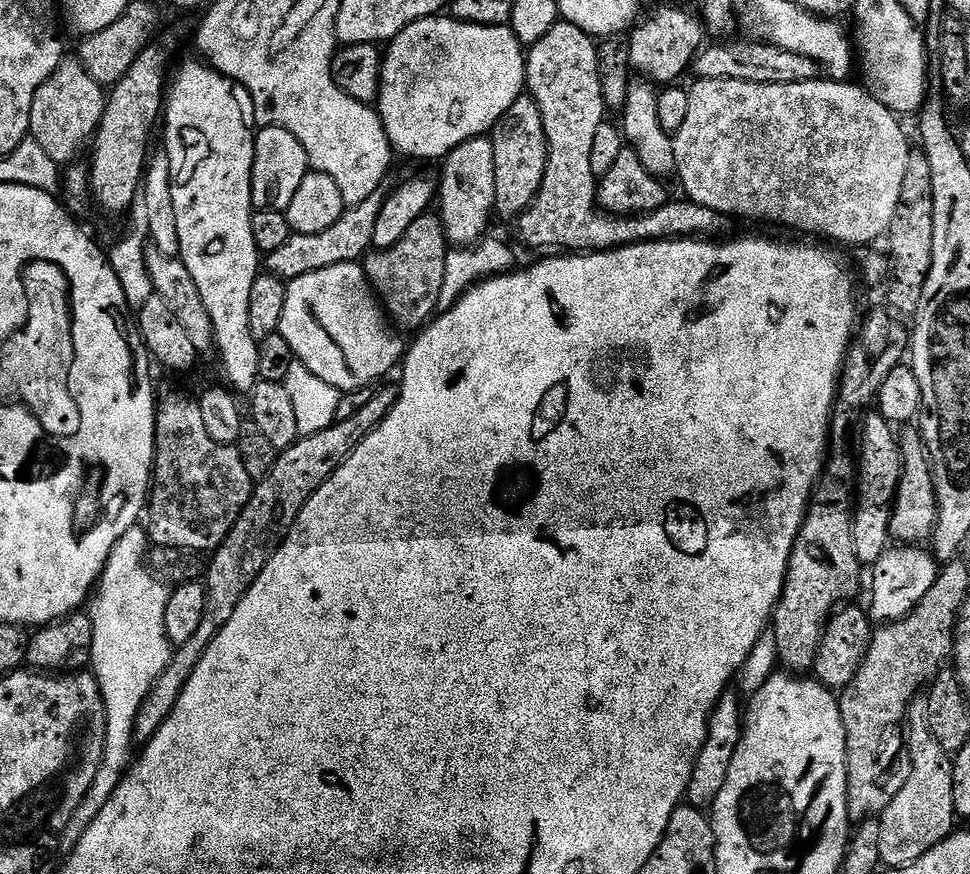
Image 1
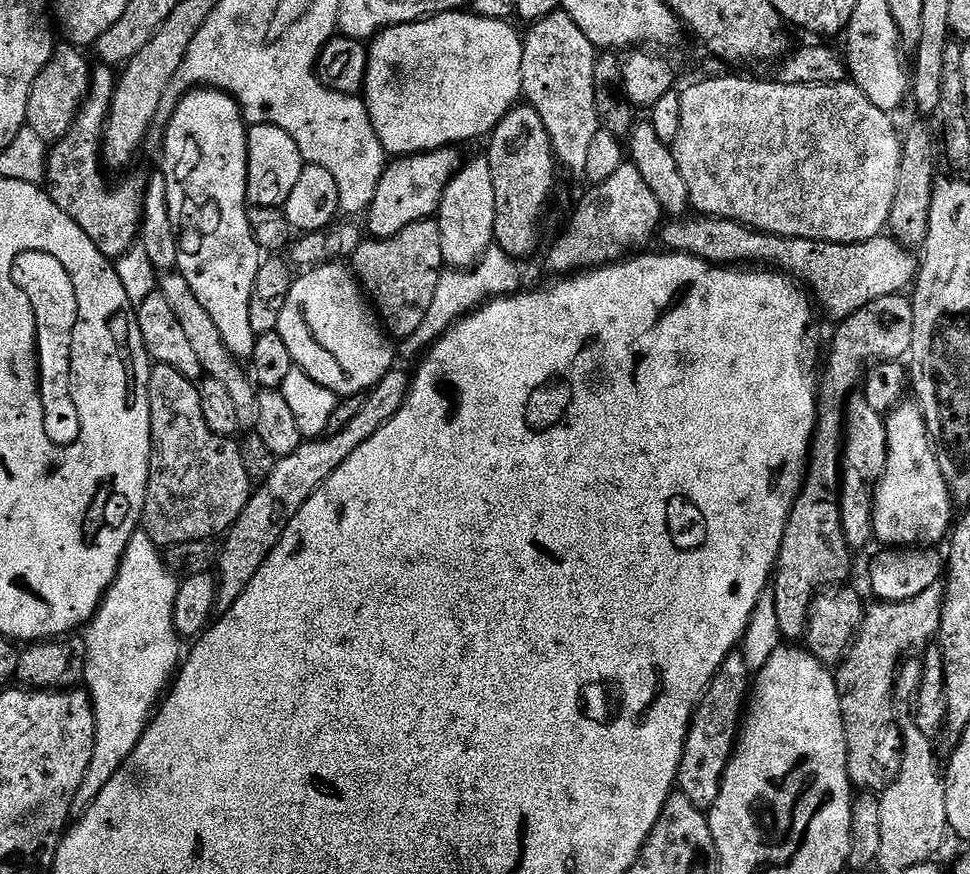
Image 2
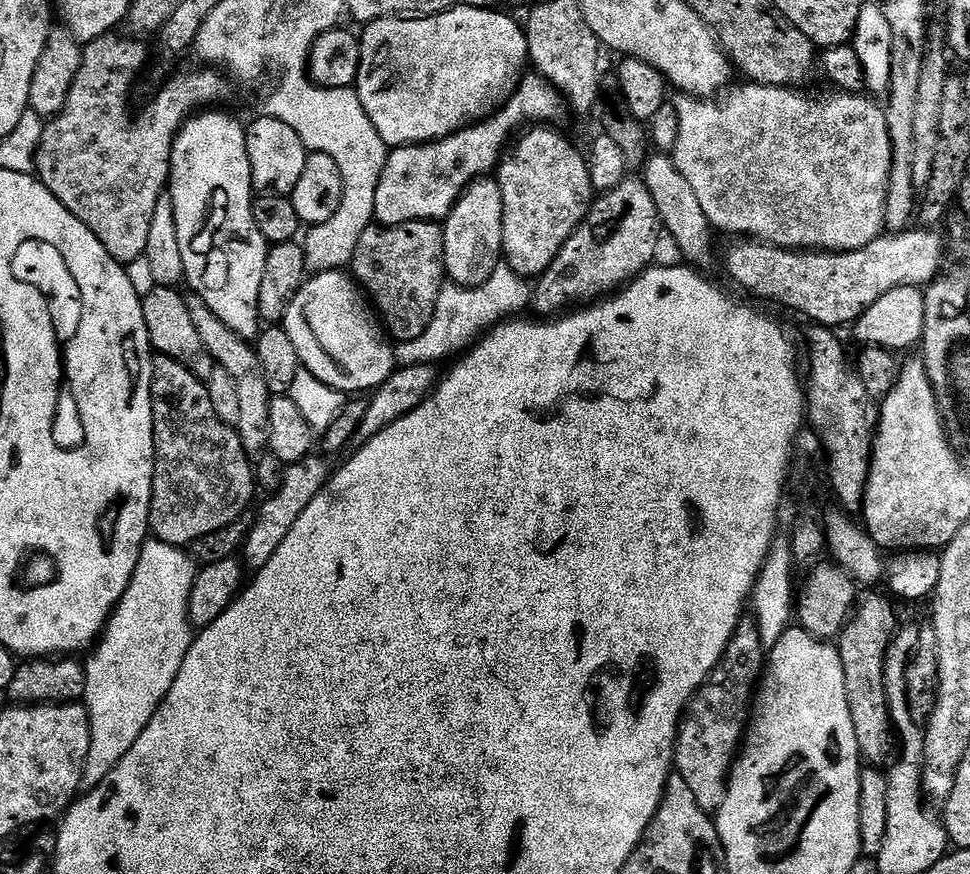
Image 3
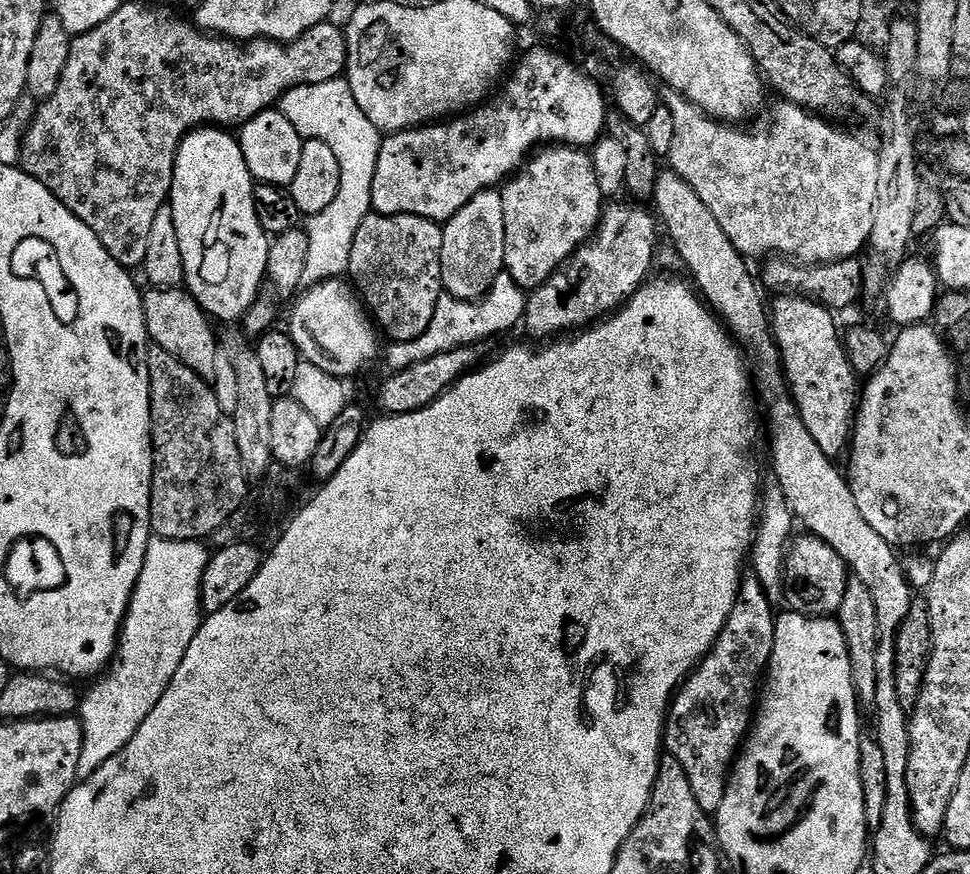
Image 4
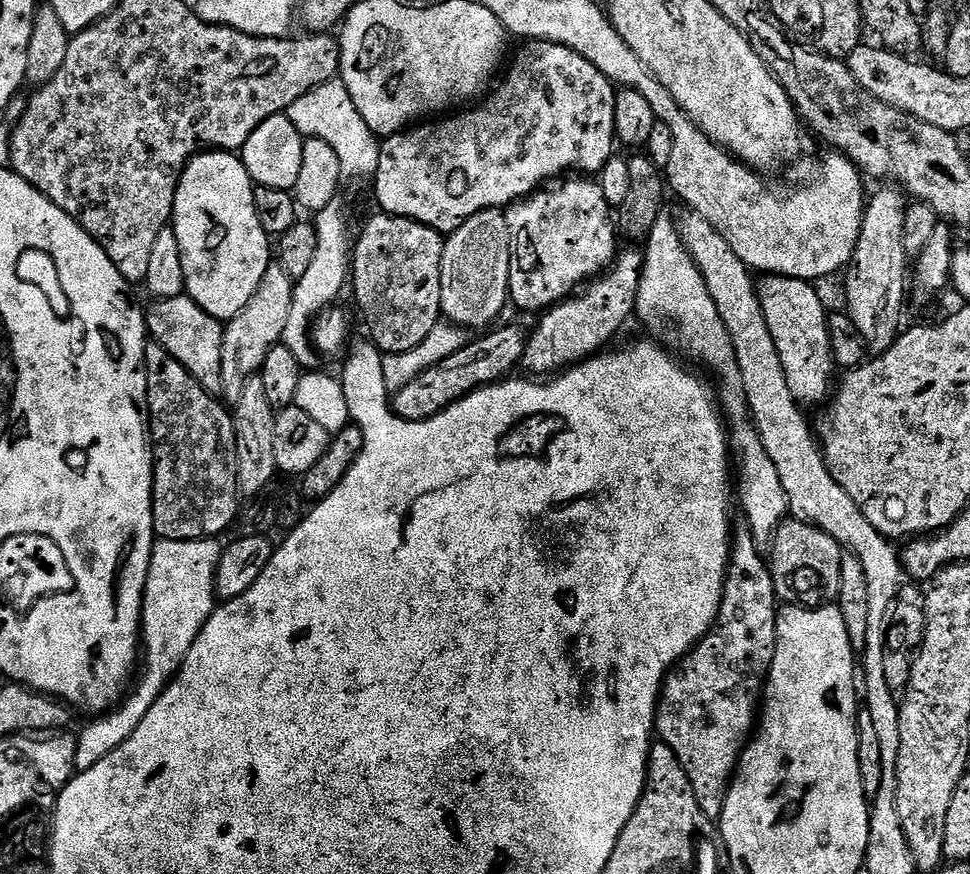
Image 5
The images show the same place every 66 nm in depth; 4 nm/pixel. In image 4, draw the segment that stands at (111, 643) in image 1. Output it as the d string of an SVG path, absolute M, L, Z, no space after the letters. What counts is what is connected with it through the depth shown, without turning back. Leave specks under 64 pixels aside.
M153 538L148 542L146 562L142 566L142 574L132 591L132 600L128 604L128 613L124 615L124 626L120 630L118 654L112 657L111 664L95 681L96 684L87 693L83 693L78 719L82 730L82 758L78 762L78 777L87 778L114 754L118 754L138 734L142 722L150 718L150 710L158 706L162 694L170 686L174 674L178 674L178 666L182 666L182 658L186 658L186 650L190 650L190 642L194 642L194 634L198 634L202 623L200 595L202 594L202 578L210 559L210 552L199 540L162 540Z

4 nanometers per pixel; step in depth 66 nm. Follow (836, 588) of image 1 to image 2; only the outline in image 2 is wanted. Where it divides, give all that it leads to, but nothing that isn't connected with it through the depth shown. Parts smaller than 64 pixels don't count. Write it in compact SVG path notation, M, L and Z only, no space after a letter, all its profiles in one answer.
M901 294L898 296L887 296L886 298L878 298L874 302L867 304L862 310L858 310L854 314L850 314L850 318L839 321L835 325L836 333L832 336L832 353L828 356L828 365L823 365L822 379L818 384L818 399L816 401L816 429L812 435L812 447L808 450L808 471L804 474L804 485L800 488L800 493L792 510L790 518L788 519L788 526L786 534L782 540L780 553L776 559L776 571L770 581L770 595L774 598L774 610L778 613L778 630L781 637L788 642L800 642L805 639L808 630L808 615L812 609L812 602L824 591L825 588L833 586L840 586L845 583L844 580L852 572L852 556L854 556L853 549L849 548L846 542L846 534L842 526L842 514L840 513L840 481L844 470L844 414L848 406L848 400L861 387L862 381L868 374L869 369L874 364L881 364L887 360L895 360L897 362L903 361L905 357L911 353L912 339L914 338L914 310L912 309L911 299L907 295Z

